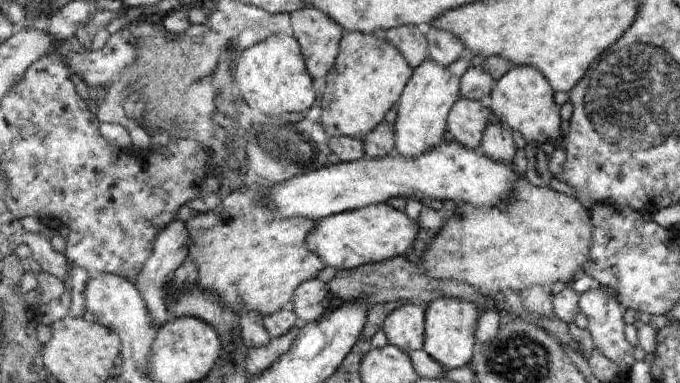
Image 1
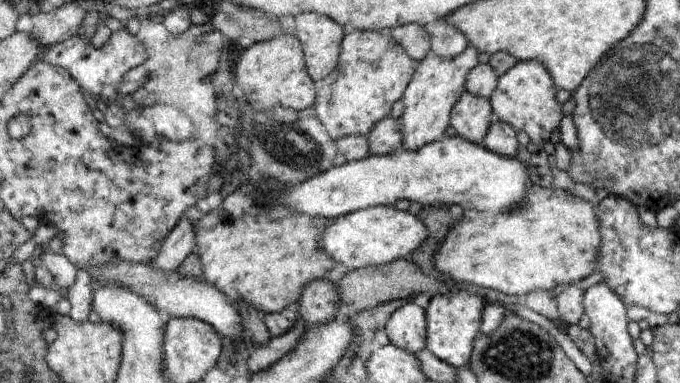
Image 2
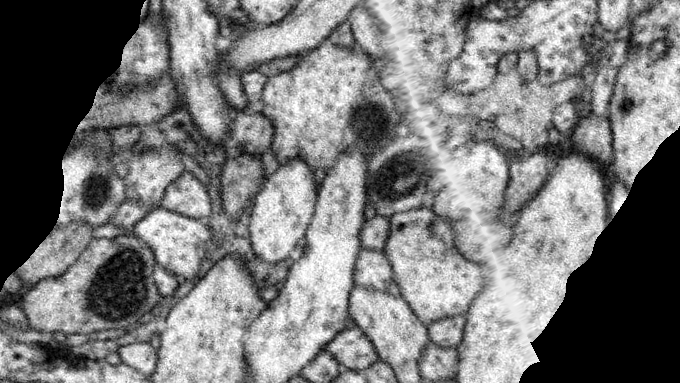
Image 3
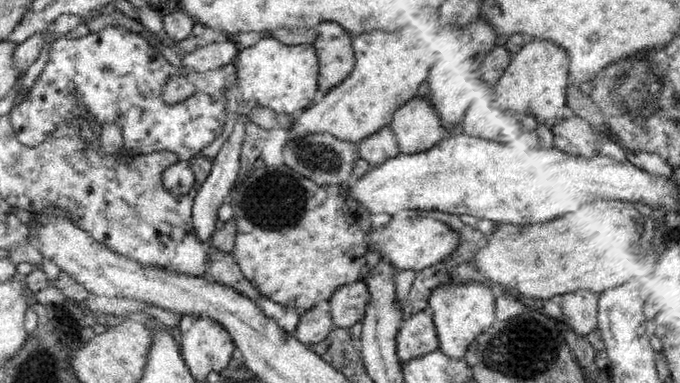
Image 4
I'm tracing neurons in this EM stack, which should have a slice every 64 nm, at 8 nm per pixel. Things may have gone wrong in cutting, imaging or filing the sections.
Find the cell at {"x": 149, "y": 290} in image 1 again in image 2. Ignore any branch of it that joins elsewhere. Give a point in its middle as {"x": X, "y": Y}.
{"x": 177, "y": 247}

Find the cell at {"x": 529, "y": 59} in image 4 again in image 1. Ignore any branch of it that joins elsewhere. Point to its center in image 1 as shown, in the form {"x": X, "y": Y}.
{"x": 523, "y": 99}

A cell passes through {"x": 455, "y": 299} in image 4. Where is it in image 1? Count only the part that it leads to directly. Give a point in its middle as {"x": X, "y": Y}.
{"x": 451, "y": 323}

